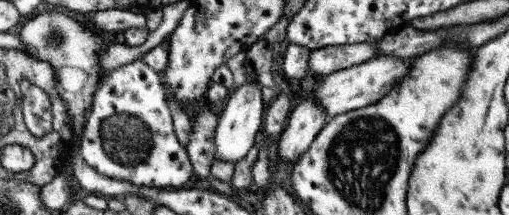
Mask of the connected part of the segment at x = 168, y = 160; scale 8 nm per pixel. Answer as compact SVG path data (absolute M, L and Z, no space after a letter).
M140 59L116 67L101 80L87 115L79 152L86 164L100 174L113 179L124 179L136 186L182 187L193 172L187 150L174 134L161 75Z

